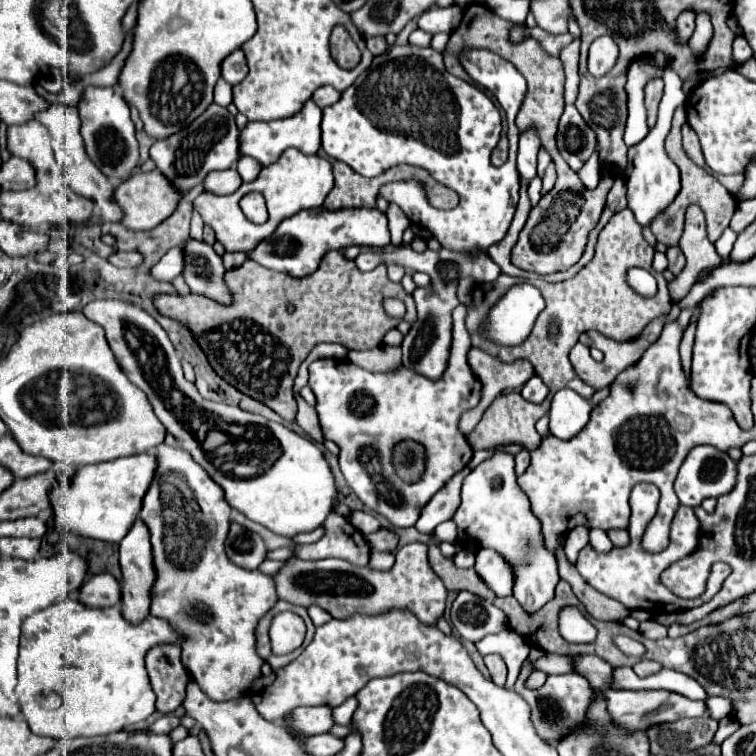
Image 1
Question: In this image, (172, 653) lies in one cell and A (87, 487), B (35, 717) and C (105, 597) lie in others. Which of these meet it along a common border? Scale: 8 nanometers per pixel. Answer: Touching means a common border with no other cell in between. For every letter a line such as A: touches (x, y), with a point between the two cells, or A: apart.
A: apart
B: touches (144, 662)
C: apart

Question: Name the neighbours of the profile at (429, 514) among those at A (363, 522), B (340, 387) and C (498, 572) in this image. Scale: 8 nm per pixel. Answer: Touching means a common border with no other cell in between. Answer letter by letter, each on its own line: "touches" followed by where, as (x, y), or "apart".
A: apart
B: touches (433, 496)
C: apart

